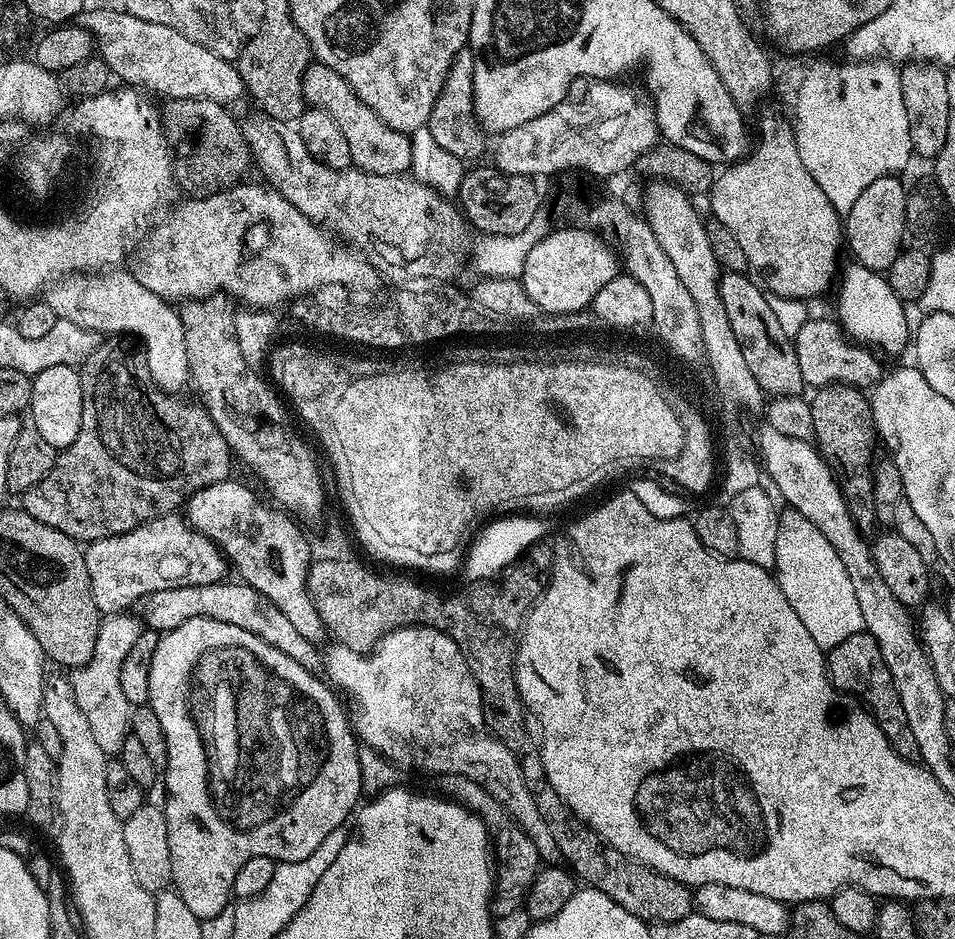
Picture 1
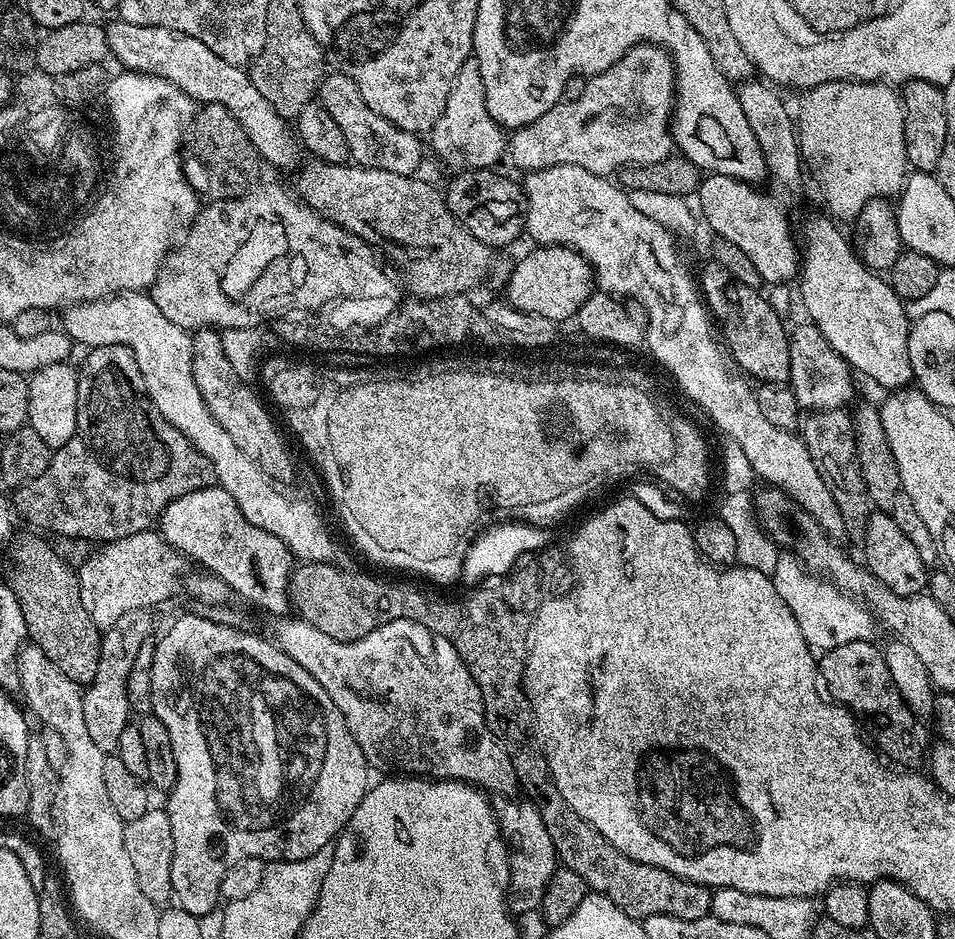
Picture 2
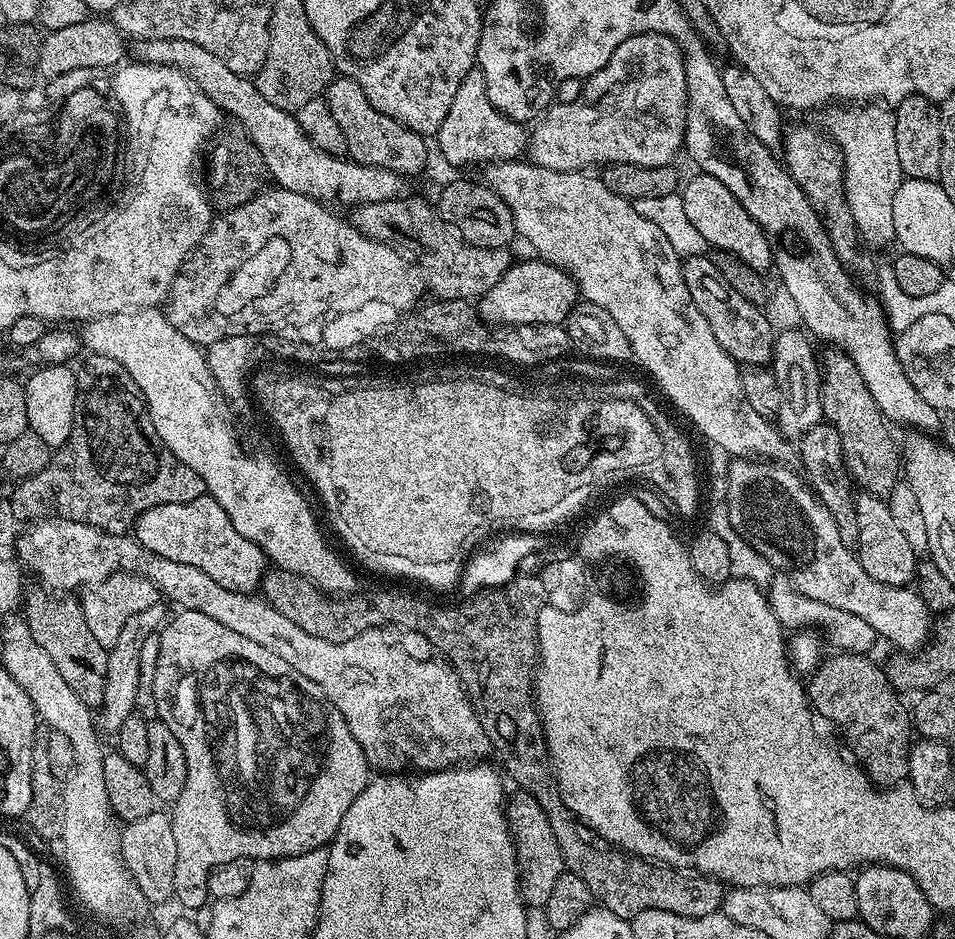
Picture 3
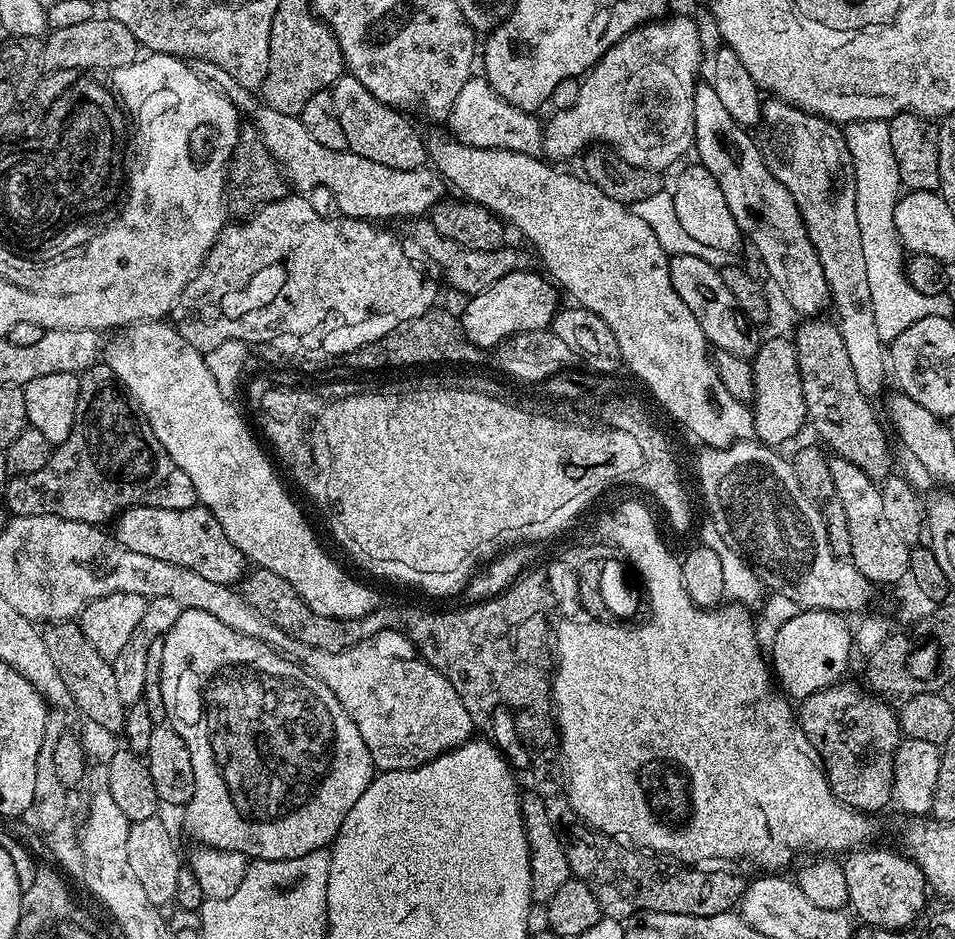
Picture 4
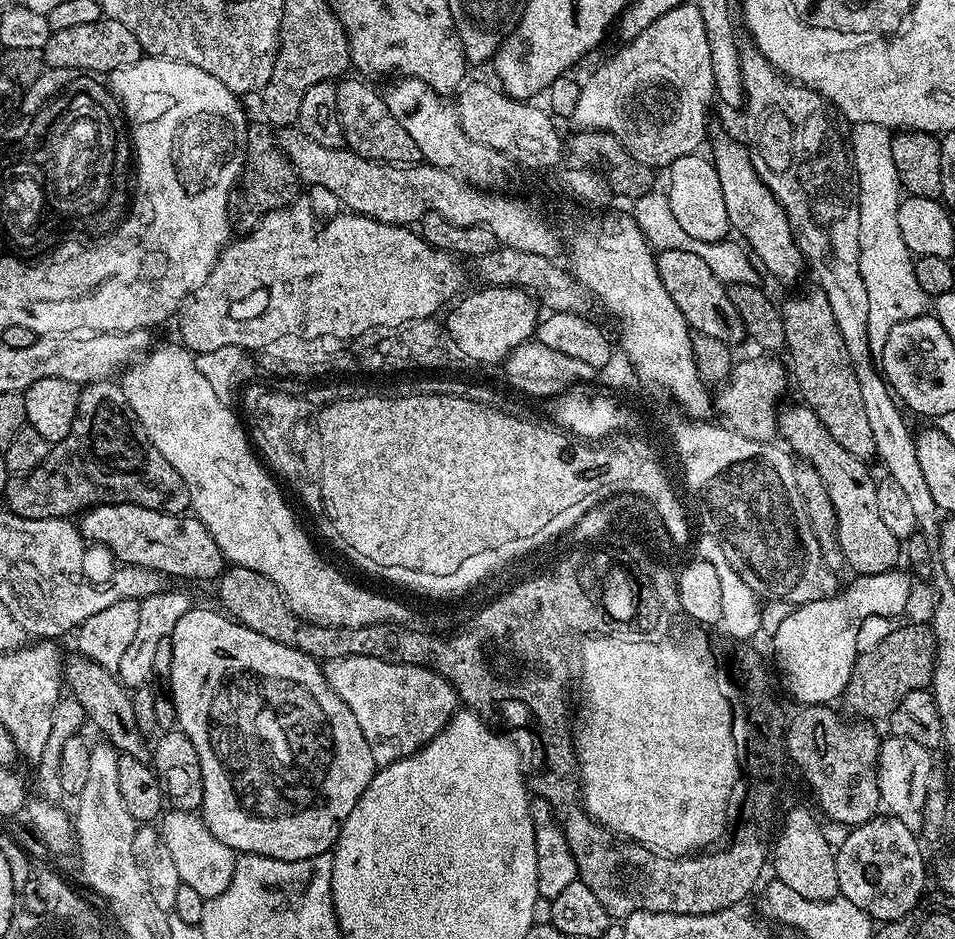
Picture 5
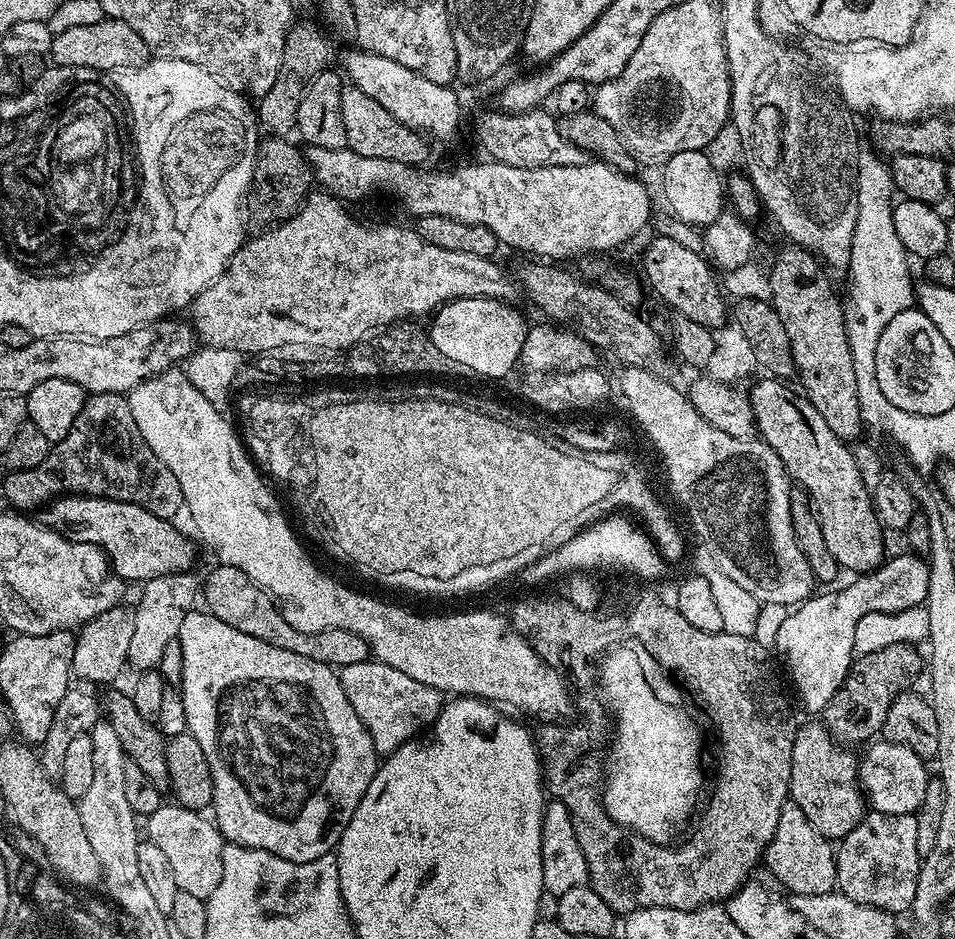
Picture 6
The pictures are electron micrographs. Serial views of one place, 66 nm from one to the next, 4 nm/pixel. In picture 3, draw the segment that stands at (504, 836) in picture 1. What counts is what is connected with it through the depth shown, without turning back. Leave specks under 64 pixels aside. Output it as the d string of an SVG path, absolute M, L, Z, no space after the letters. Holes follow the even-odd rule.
M516 790L507 797L504 817L508 819L508 830L516 846L516 866L520 870L520 897L528 908L542 908L550 902L558 878L565 872L562 850L558 850L558 838L550 830L550 818L540 808L538 798L523 790Z

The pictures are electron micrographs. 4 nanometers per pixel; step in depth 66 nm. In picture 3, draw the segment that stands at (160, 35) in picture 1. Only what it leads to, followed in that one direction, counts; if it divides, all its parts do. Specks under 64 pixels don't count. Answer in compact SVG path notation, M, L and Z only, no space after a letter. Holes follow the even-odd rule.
M154 38L137 40L134 47L137 61L177 68L212 99L221 113L228 115L229 112L234 119L240 120L239 127L254 142L254 146L258 146L258 154L262 154L268 176L276 179L273 181L279 187L310 196L313 200L337 200L340 204L348 204L347 206L393 200L405 195L405 177L390 170L365 168L351 158L331 156L326 154L326 150L318 150L318 146L314 146L314 142L306 138L293 113L278 110L278 106L266 102L266 98L258 94L255 79L234 74L234 70L230 70L221 59L194 42L178 38Z

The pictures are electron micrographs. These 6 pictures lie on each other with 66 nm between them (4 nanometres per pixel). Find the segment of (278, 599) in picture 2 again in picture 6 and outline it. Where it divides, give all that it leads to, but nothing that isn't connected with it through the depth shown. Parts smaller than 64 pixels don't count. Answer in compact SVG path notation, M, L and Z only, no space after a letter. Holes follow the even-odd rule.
M65 494L52 501L42 512L42 522L47 528L52 528L56 532L63 532L69 540L76 541L77 544L92 544L101 553L108 555L108 560L112 563L111 571L125 582L140 580L147 582L175 572L189 571L196 560L196 548L179 532L173 521L163 520L146 510L142 506L127 504L121 500L103 500L97 496L74 496Z

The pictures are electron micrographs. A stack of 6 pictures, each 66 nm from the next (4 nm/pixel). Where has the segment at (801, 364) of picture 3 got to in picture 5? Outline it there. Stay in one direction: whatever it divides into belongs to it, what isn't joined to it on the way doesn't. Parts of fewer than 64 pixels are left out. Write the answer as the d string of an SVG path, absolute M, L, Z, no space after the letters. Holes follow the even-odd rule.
M756 354L749 360L735 365L731 376L723 386L717 387L714 392L714 408L717 413L724 415L723 423L732 431L750 438L754 442L767 444L775 441L778 436L778 424L775 419L764 420L764 412L775 413L776 403L780 395L790 388L790 373L783 363L776 361L772 354Z

